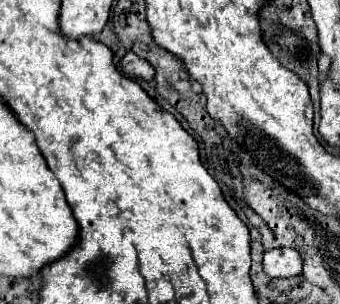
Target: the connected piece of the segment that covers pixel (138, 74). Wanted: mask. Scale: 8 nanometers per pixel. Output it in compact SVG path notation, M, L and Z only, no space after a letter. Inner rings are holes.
M126 52L124 58L120 60L120 70L124 76L130 76L130 78L142 78L142 80L152 80L154 78L154 68L150 62L142 60L140 56L132 54L132 52Z

